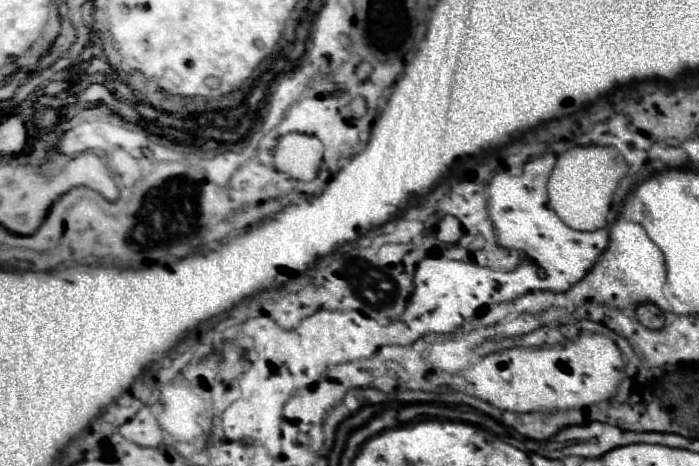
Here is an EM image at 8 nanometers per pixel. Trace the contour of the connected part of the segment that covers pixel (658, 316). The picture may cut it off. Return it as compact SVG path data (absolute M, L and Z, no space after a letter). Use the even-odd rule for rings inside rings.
M652 303L638 305L636 315L638 315L638 321L648 329L660 329L664 325L664 313Z

